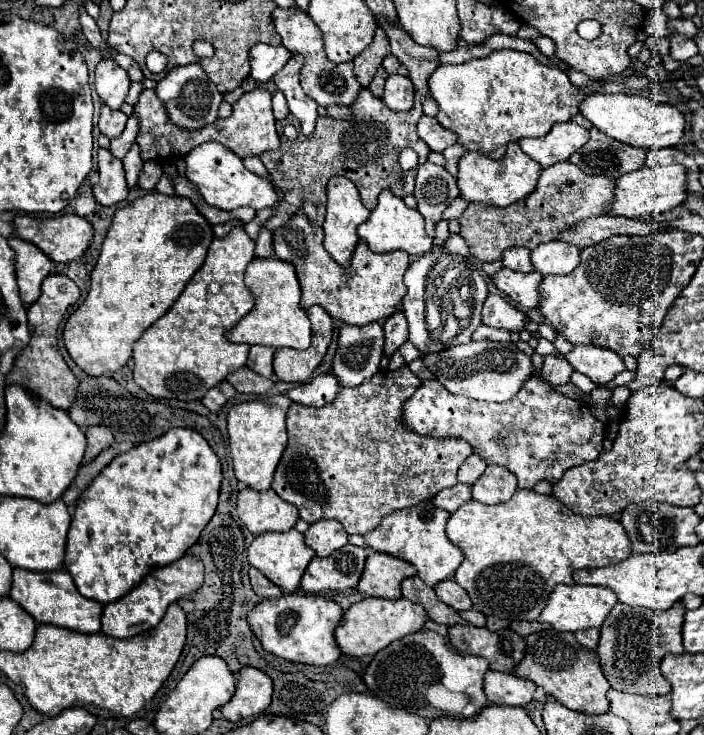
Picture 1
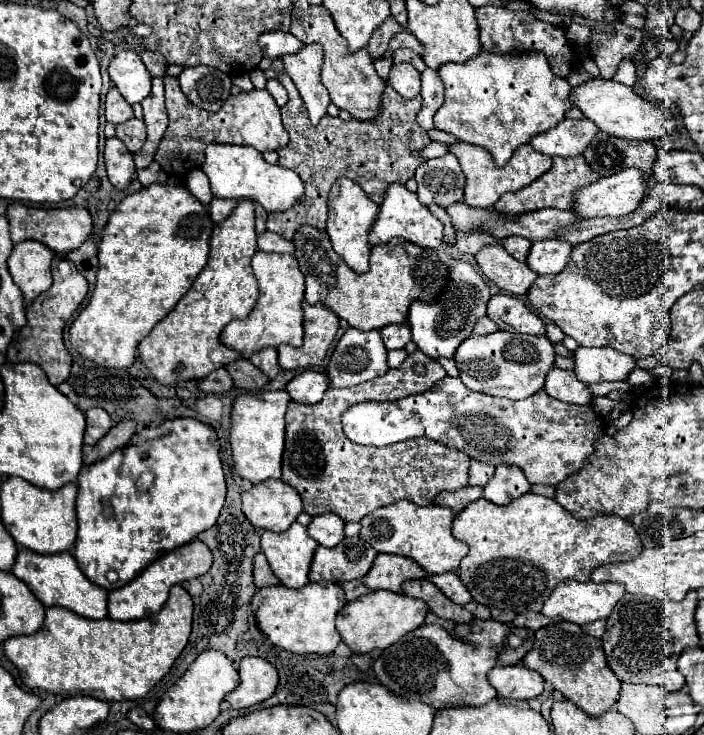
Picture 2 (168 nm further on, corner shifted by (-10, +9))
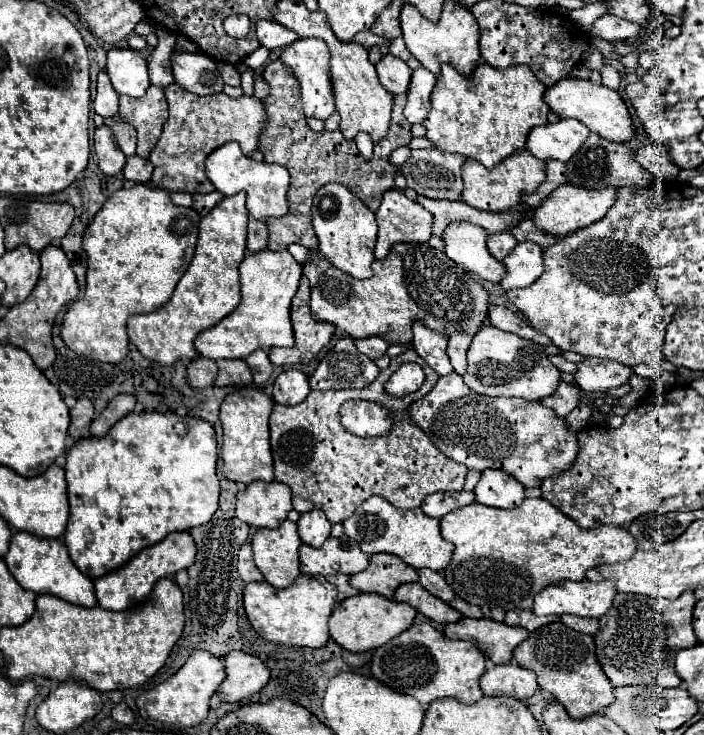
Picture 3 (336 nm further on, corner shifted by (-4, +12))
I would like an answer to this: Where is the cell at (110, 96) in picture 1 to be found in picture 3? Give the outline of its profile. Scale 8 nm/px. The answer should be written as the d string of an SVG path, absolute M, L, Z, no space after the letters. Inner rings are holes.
M112 48L108 52L106 72L118 94L140 98L150 86L146 60L132 48Z

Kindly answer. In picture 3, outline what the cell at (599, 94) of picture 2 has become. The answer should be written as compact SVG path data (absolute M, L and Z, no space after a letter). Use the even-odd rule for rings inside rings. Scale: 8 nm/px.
M566 78L550 86L546 90L544 100L552 108L552 112L556 112L560 118L576 118L582 124L586 124L590 132L596 132L606 140L628 142L634 138L634 124L628 106L624 104L622 96L616 90L610 90L604 84L594 84L590 80L580 80L580 78Z

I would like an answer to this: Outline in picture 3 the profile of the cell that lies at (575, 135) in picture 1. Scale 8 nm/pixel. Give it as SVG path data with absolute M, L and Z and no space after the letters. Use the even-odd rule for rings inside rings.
M562 118L556 124L536 126L528 134L526 148L540 160L556 158L568 162L586 142L588 134L590 130L582 122L572 118Z

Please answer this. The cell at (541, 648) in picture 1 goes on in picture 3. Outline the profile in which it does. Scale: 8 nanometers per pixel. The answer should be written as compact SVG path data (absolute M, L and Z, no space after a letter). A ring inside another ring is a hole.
M562 622L546 624L534 630L528 640L524 640L514 650L514 660L538 676L542 690L550 692L572 718L586 718L590 714L602 712L612 700L614 690L610 680L606 680L594 652L594 638L568 628Z

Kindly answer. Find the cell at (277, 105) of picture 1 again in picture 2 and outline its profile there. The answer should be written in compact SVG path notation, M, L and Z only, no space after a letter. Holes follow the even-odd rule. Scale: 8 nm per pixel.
M268 79L266 81L266 89L270 89L270 93L274 95L274 101L278 107L284 107L286 101L288 101L288 95L286 95L286 89L278 83L278 79Z

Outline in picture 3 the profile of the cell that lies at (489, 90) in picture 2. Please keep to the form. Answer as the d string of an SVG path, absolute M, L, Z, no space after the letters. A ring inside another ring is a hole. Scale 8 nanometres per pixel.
M442 64L432 92L432 108L422 124L436 148L458 152L478 160L486 168L494 168L500 160L524 148L528 132L534 126L548 122L550 106L544 102L544 92L546 86L526 64L510 68L478 64L470 76L464 76L450 64Z

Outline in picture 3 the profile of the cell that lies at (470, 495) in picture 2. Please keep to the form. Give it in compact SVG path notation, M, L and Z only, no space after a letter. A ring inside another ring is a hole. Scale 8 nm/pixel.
M460 490L460 492L436 492L436 494L430 494L424 498L422 502L422 510L424 514L430 514L434 518L442 518L444 514L456 510L456 508L462 508L466 504L474 502L474 492L466 492L466 490Z

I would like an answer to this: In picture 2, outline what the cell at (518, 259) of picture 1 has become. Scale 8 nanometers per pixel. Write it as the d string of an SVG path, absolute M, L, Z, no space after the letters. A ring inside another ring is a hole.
M506 237L504 241L502 241L502 247L514 257L514 259L518 259L518 261L524 261L526 259L526 255L528 255L528 251L530 251L530 241L528 239L524 239L524 237Z

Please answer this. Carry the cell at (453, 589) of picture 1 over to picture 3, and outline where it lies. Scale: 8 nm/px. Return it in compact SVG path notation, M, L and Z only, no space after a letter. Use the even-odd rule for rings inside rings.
M422 568L422 570L418 570L418 574L420 574L420 580L418 580L418 582L420 582L430 594L438 596L438 598L444 600L444 602L450 602L450 600L454 598L454 590L448 586L448 582L444 580L444 576L442 576L440 572L430 570L430 568Z

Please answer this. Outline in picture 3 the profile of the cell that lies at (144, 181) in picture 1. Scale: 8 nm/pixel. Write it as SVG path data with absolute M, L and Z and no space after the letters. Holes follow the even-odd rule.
M130 156L126 160L122 176L126 180L132 180L132 182L148 184L150 178L152 178L152 164L150 164L150 160L142 160L140 156Z

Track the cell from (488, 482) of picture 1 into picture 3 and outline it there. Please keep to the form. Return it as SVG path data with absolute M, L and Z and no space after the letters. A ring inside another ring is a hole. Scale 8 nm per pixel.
M486 470L476 486L476 502L496 508L516 508L522 504L524 486L502 470Z

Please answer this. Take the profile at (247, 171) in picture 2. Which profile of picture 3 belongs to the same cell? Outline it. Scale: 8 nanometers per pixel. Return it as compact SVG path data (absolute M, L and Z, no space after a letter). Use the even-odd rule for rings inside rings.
M224 144L206 156L206 176L224 196L246 192L248 194L248 212L258 220L266 220L270 216L284 216L288 212L288 186L290 174L282 164L256 162L240 150L240 144Z

